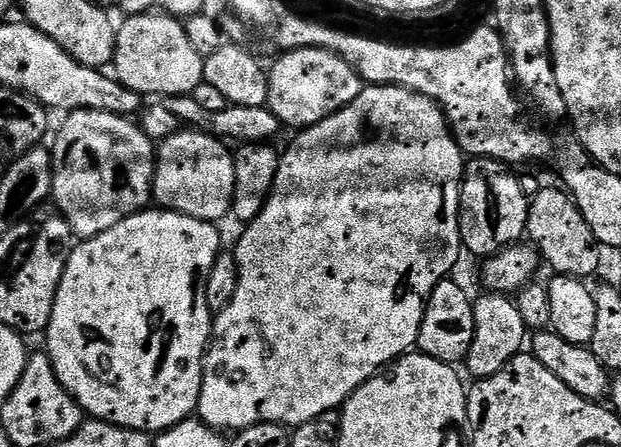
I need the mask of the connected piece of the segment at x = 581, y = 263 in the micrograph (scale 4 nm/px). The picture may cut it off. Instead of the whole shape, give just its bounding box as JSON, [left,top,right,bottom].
[526,187,603,279]

